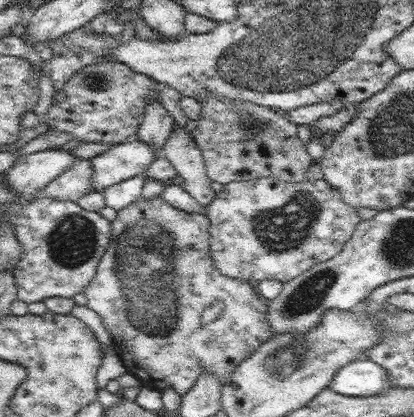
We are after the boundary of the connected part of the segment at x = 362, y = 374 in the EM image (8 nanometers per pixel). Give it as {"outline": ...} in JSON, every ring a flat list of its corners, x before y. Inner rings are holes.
{"outline":[[359,358,335,372,330,387,343,395,367,397,381,394,397,385,391,383,389,373,381,365,371,359]]}

